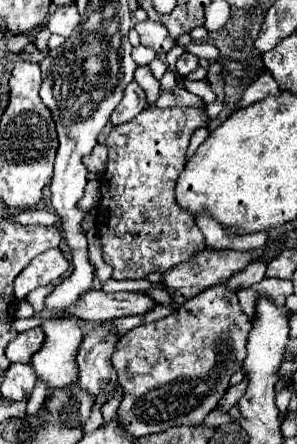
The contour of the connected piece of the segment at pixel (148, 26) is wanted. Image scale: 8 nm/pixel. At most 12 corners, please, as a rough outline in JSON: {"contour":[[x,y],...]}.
{"contour":[[153,20],[135,22],[141,44],[167,54],[177,40]]}

